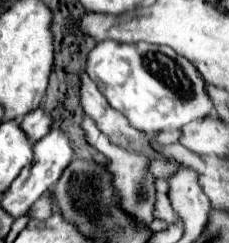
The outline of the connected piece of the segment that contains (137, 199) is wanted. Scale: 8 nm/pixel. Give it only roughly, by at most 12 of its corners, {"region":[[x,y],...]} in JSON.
{"region":[[87,116],[87,142],[111,164],[121,208],[147,226],[155,188],[147,158],[127,152]]}

